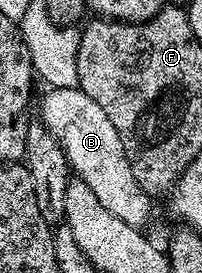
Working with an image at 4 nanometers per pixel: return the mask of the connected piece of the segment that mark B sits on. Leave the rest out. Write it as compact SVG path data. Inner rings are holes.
M79 86L70 89L53 87L47 93L49 95L40 103L39 118L44 128L59 141L75 178L86 181L86 185L94 189L94 197L102 209L110 209L110 213L126 221L126 225L147 228L153 200L134 178L126 149L122 149L122 137L118 137L118 129L114 129L110 117L106 117L106 109L102 109L94 97L86 97Z

